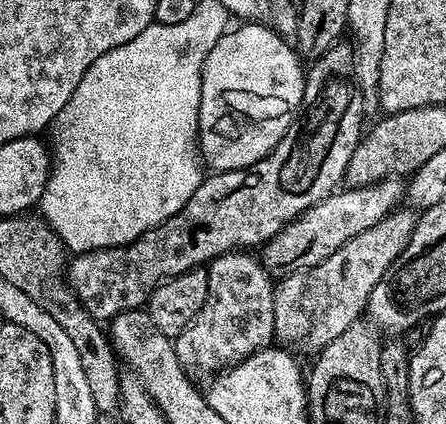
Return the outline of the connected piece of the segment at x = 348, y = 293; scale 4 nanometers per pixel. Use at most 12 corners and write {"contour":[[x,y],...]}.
{"contour":[[394,210],[274,286],[278,344],[323,350],[362,318],[413,232]]}

